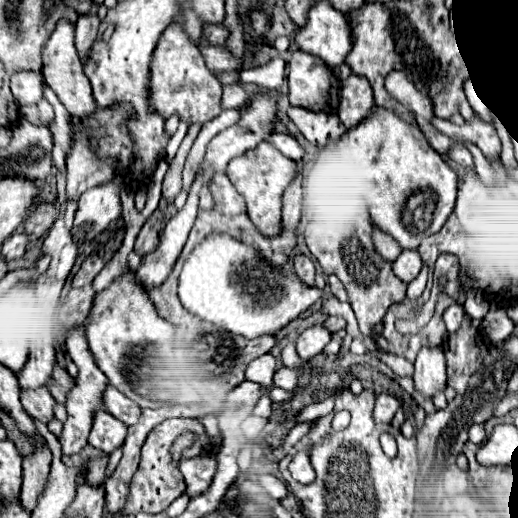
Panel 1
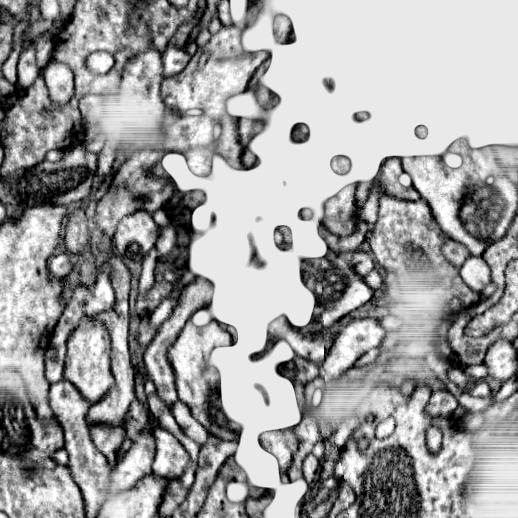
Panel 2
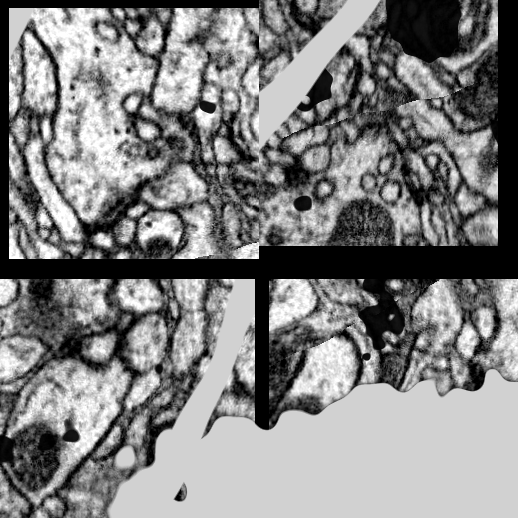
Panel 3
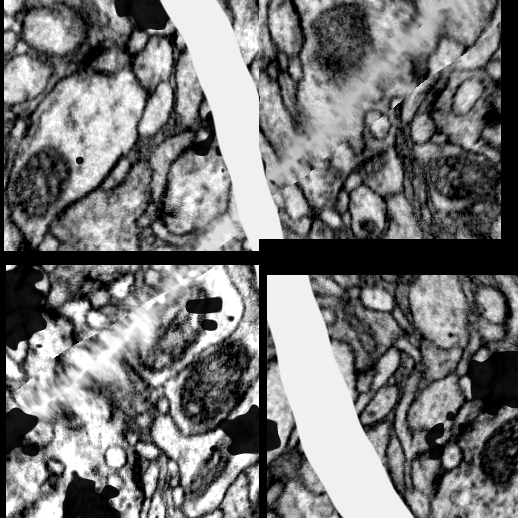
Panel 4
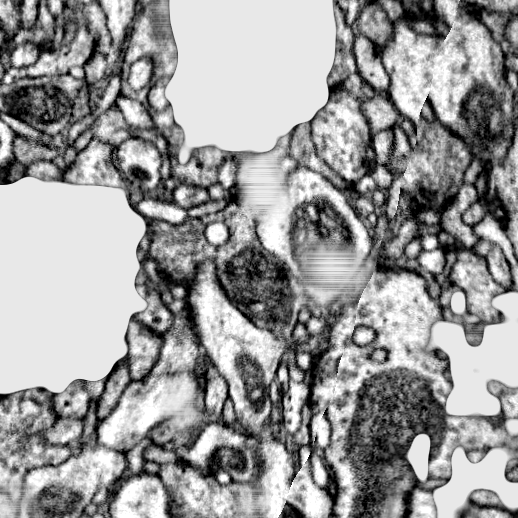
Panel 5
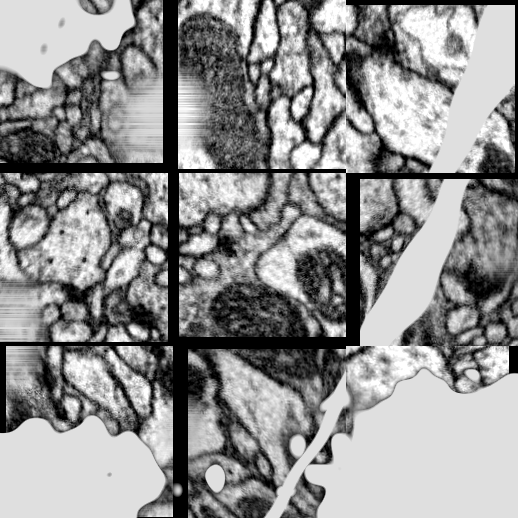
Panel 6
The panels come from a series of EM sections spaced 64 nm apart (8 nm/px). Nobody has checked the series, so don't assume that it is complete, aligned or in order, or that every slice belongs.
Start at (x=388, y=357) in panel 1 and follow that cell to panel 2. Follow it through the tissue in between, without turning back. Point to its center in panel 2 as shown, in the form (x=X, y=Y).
(x=480, y=372)

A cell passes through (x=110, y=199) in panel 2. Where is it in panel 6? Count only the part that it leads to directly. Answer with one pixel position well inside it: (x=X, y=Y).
(x=79, y=236)

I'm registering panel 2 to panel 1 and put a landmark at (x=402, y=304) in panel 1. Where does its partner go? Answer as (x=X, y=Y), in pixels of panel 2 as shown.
(x=472, y=312)

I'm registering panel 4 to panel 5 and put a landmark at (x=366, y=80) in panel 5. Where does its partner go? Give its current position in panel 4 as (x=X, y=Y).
(x=162, y=122)

